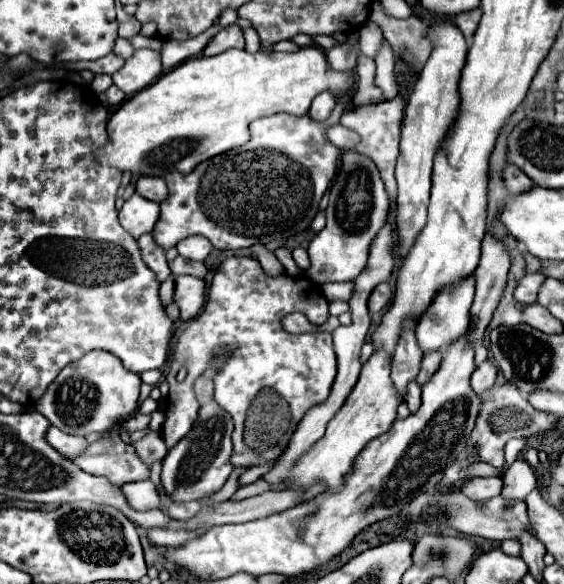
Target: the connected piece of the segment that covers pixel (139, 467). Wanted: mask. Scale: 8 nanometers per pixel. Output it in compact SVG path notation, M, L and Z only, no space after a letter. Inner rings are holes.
M119 425L107 431L101 441L89 445L81 455L69 457L69 461L91 475L107 477L117 487L149 477L149 469L137 457L133 445L127 445L119 437Z

